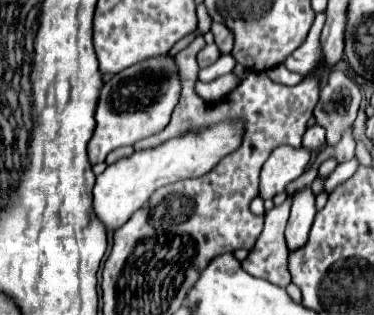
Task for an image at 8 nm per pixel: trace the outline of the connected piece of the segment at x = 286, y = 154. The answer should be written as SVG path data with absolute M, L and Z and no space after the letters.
M279 146L277 150L273 150L269 160L261 168L261 198L267 200L279 192L285 192L285 186L305 172L309 158L311 154L305 148Z

